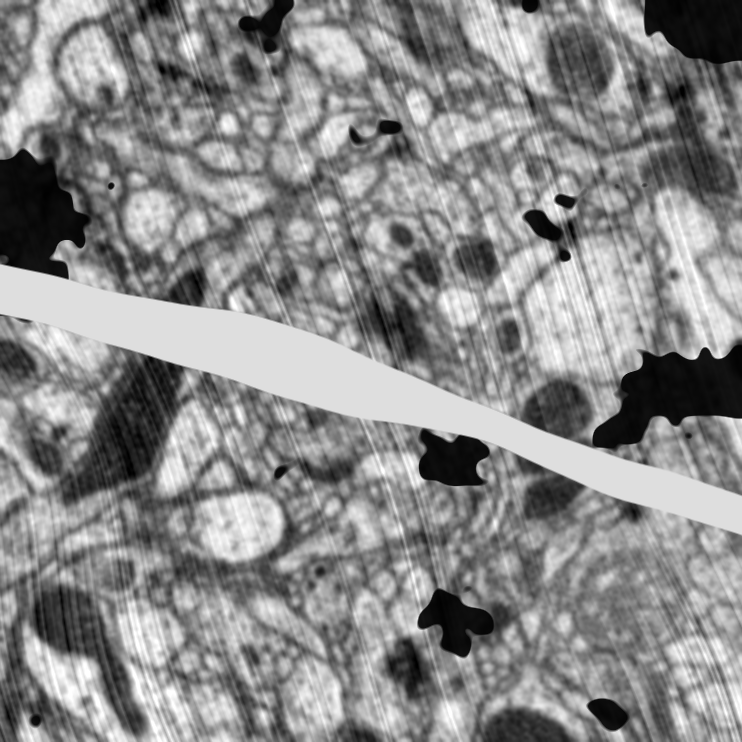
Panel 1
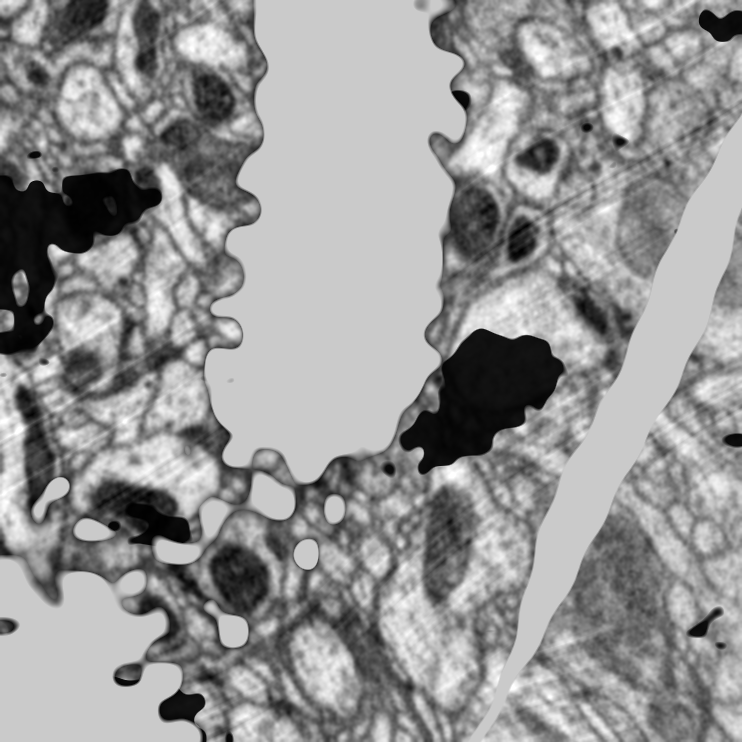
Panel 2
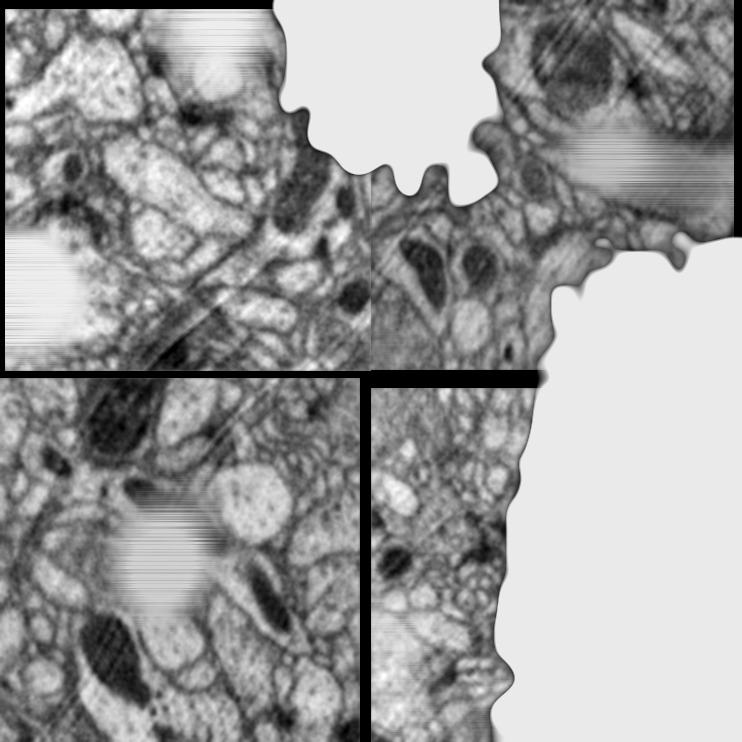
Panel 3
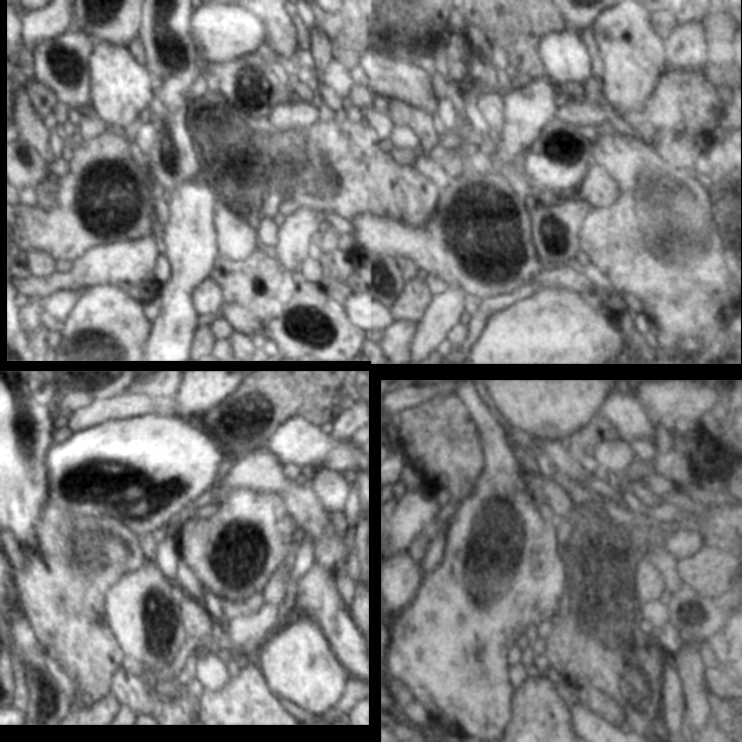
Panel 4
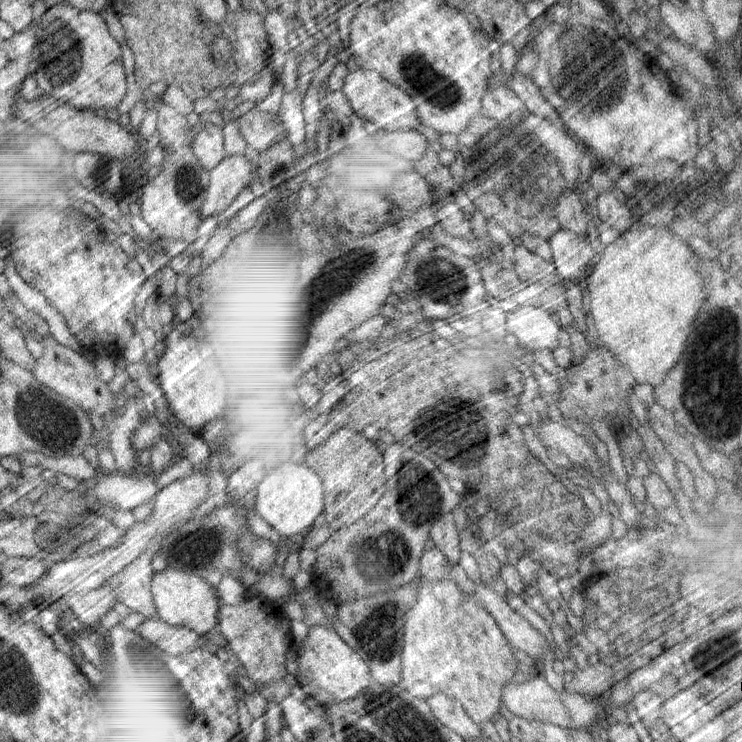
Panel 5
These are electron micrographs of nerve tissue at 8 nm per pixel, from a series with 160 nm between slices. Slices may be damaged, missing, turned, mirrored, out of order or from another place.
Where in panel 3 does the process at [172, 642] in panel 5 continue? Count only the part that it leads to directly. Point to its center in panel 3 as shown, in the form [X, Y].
[200, 676]

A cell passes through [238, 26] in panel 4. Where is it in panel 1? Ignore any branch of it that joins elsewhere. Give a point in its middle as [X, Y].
[331, 51]

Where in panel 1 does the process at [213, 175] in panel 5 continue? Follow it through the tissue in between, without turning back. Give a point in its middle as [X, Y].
[191, 229]

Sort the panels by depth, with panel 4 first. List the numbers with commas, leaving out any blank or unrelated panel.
4, 2, 1, 3, 5

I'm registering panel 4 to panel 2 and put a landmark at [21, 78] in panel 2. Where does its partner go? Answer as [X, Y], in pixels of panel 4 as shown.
[49, 60]

